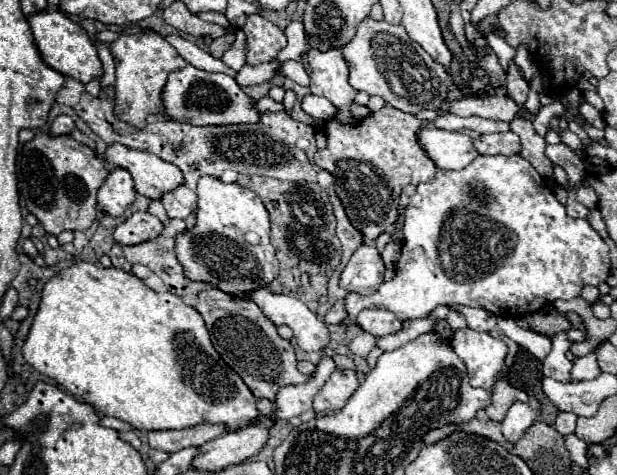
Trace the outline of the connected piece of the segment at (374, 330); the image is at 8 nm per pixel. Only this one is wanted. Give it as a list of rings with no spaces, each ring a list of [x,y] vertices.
[[[370,308],[370,310],[362,310],[358,314],[358,326],[370,334],[374,334],[376,338],[380,336],[388,336],[392,332],[398,332],[402,328],[402,322],[396,320],[396,316],[392,316],[392,312],[388,310],[378,310],[378,308]]]

